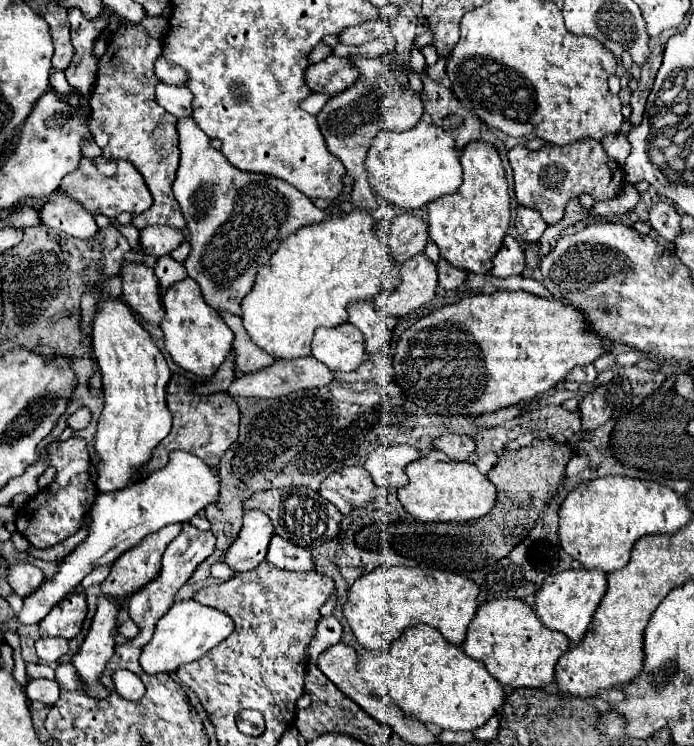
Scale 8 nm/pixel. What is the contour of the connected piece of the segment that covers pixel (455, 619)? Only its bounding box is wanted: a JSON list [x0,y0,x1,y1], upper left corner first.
[343,566,477,650]

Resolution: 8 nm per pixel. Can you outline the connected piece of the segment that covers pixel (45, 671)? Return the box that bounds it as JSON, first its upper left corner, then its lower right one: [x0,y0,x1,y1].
[26,663,55,680]

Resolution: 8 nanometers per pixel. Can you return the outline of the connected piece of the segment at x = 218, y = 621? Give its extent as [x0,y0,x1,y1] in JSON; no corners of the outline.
[139,600,233,676]

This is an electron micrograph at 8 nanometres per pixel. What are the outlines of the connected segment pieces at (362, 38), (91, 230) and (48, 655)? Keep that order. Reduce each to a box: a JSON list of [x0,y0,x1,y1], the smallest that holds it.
[[339,16,389,46],[39,196,99,236],[39,638,69,662]]

